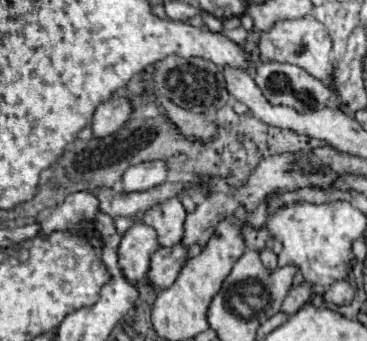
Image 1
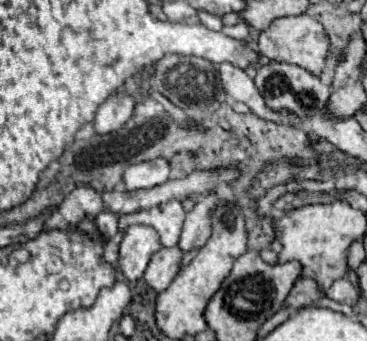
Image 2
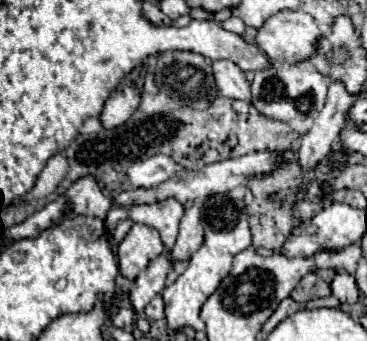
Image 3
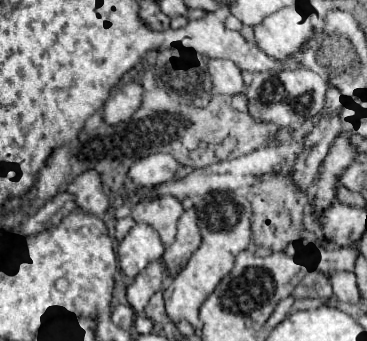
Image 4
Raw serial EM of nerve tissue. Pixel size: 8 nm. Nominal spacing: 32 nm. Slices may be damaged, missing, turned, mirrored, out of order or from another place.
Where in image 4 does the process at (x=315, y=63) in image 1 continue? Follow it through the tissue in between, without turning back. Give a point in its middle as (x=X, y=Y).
(x=282, y=33)

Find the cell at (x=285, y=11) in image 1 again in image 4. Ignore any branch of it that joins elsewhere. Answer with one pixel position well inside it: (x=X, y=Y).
(x=255, y=1)

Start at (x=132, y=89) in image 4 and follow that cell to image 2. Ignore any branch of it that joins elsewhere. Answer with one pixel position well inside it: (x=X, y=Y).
(x=119, y=108)

